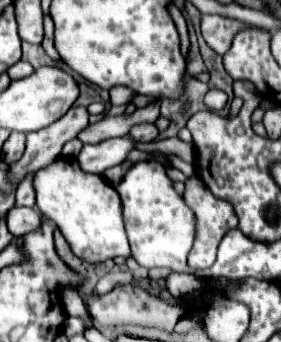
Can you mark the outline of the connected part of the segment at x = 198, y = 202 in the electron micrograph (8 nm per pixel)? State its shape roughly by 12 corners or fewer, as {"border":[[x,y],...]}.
{"border":[[200,179],[186,181],[184,201],[196,219],[188,263],[206,269],[220,239],[238,227],[230,203]]}

